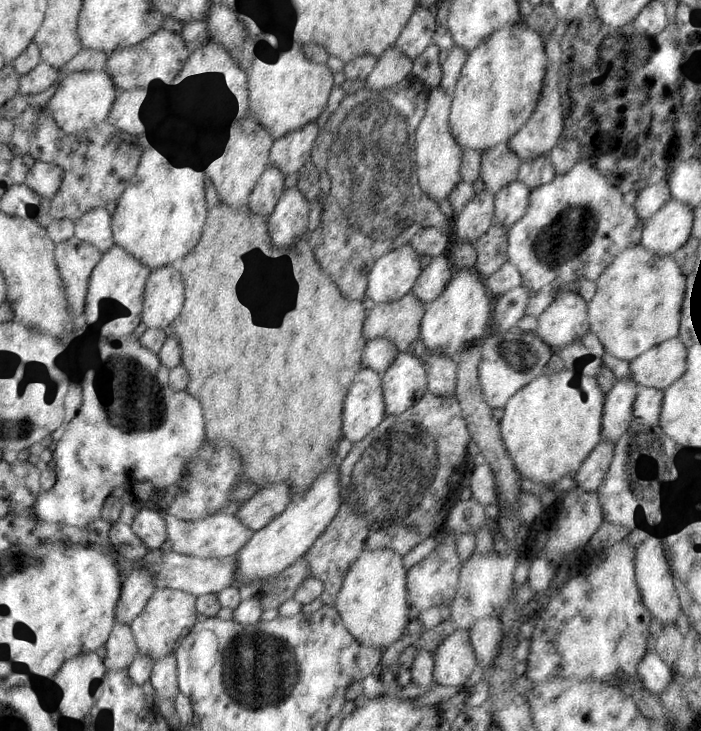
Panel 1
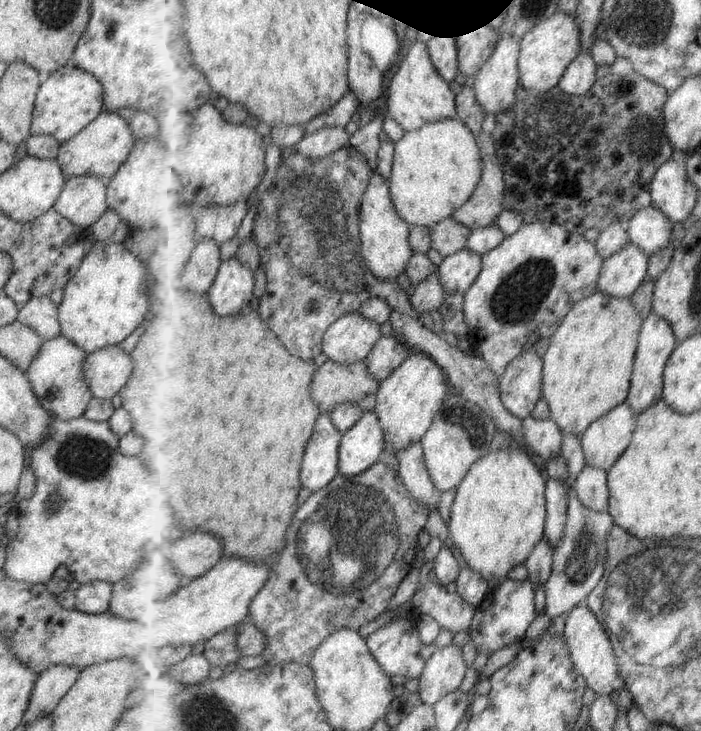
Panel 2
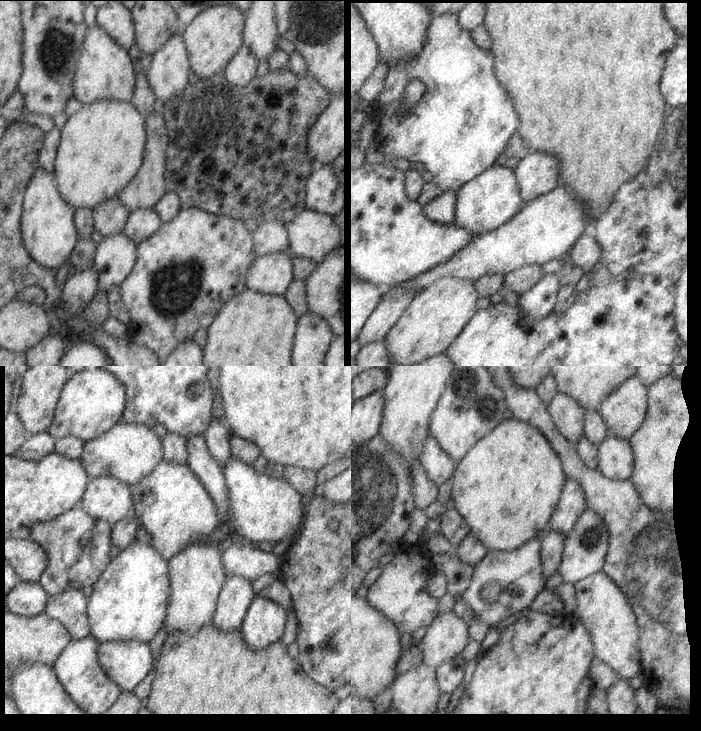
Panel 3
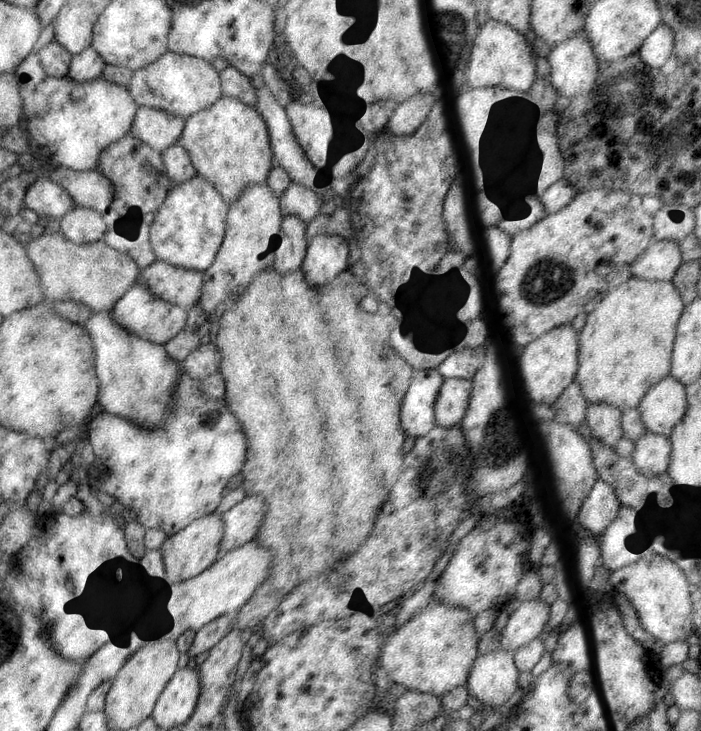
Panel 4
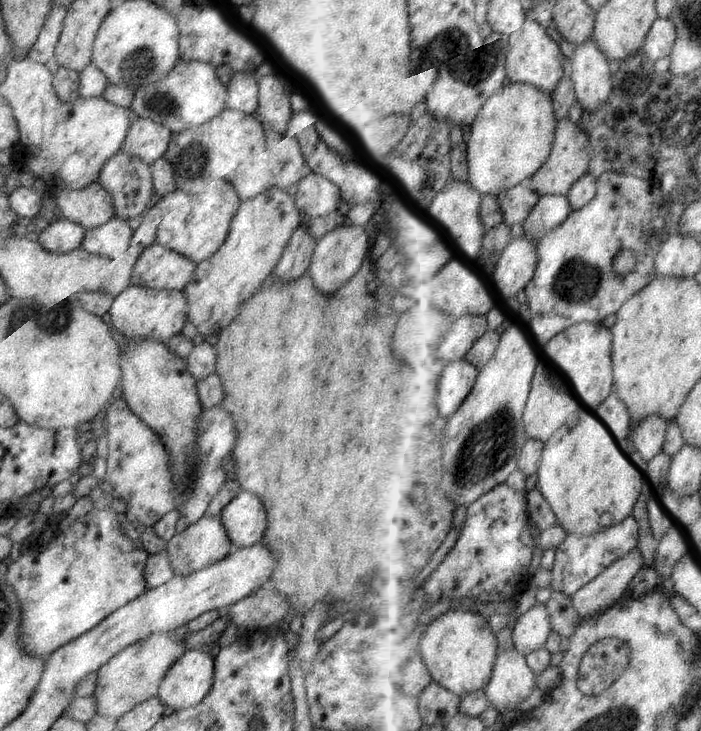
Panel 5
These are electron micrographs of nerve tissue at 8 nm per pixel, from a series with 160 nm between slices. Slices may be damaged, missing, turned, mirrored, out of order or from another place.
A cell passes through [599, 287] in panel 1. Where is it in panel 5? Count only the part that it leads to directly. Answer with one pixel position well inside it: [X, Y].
[659, 337]

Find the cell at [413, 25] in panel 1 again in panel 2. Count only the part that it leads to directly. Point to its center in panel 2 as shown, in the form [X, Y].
[339, 117]

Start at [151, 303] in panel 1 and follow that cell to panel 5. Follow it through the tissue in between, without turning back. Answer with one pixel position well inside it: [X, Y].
[158, 268]

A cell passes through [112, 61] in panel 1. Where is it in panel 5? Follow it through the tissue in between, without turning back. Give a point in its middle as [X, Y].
[188, 97]

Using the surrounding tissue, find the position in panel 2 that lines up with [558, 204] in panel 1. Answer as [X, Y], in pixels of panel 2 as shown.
[507, 254]

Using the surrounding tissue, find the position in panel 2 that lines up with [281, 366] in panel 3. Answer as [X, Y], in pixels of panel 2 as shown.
[261, 28]

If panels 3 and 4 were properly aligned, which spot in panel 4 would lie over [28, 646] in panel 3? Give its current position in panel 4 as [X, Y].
[88, 273]

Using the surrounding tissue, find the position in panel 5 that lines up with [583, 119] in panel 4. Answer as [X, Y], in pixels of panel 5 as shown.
[595, 105]

